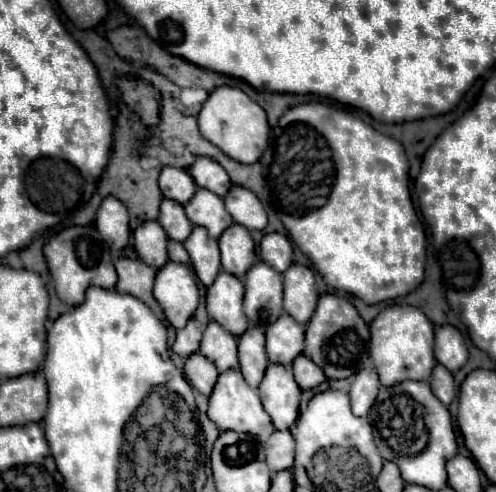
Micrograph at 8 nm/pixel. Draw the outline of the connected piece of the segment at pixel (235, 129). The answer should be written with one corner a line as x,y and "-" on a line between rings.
220,86
220,88
212,90
198,114
198,126
200,126
202,136
208,142
212,142
224,154
228,154
230,158
234,158
236,162
242,162
242,164
258,162
258,158
262,156
262,152
268,146
270,126
268,126
264,108
238,88

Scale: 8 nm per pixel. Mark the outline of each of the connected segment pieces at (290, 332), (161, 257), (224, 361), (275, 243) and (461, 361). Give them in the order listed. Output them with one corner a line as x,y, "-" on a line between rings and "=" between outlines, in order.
282,314
274,324
266,328
266,354
270,362
288,366
302,350
304,326
300,326
290,314
=
156,220
142,222
134,230
134,250
144,264
150,264
154,270
162,268
168,262
166,256
166,242
168,236
=
210,322
202,336
202,348
200,354
204,354
218,372
226,372
230,368
238,368
238,356
236,356
236,338
228,334
218,322
=
278,232
264,234
264,238
260,242
260,256
274,270
284,272
292,264
292,244
286,236
282,236
=
450,324
438,326
436,340
434,340
434,354
436,354
436,360
442,366
446,366
450,372
456,372
458,368
462,368
468,360
468,350
460,330

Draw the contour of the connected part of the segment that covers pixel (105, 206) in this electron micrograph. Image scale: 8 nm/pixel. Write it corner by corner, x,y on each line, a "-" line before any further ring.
106,196
98,208
96,228
102,236
102,240
106,240
106,244
110,244
112,250
126,248
128,240
130,240
126,206
118,198

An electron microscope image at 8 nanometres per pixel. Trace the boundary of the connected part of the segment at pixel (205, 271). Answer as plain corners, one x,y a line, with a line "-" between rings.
194,226
190,236
184,240
184,248
190,254
190,264
204,286
210,286
220,272
218,242
208,236
206,228

